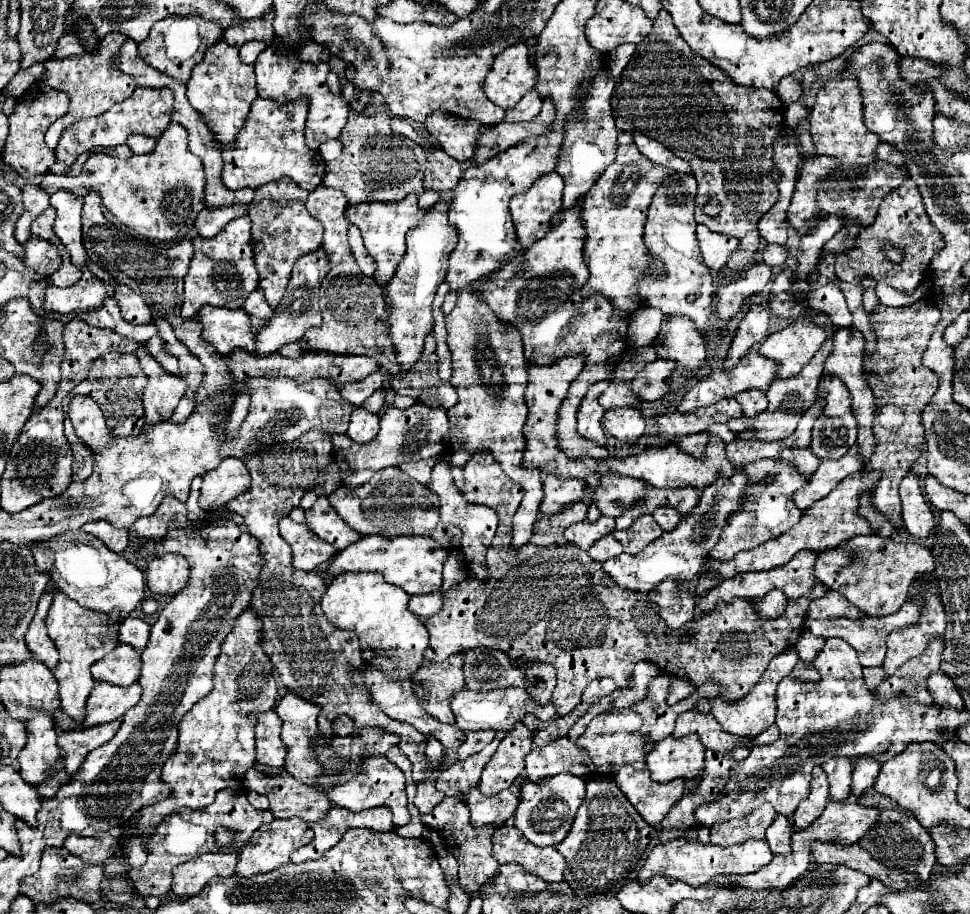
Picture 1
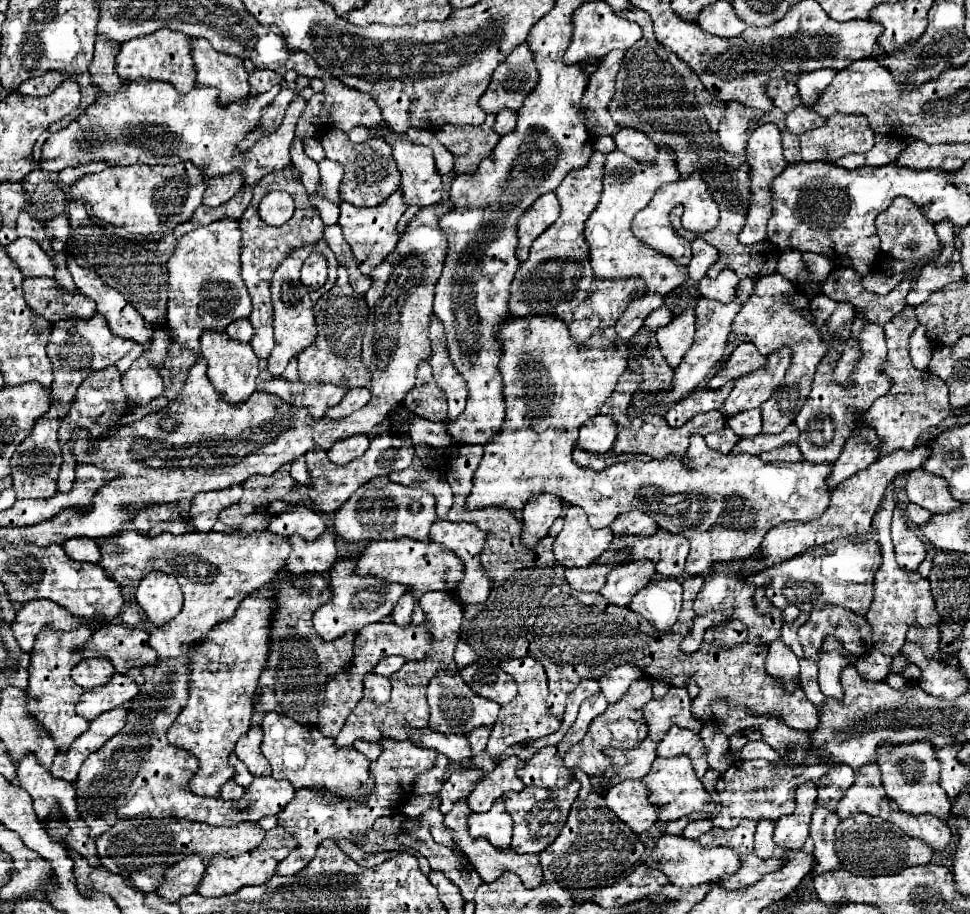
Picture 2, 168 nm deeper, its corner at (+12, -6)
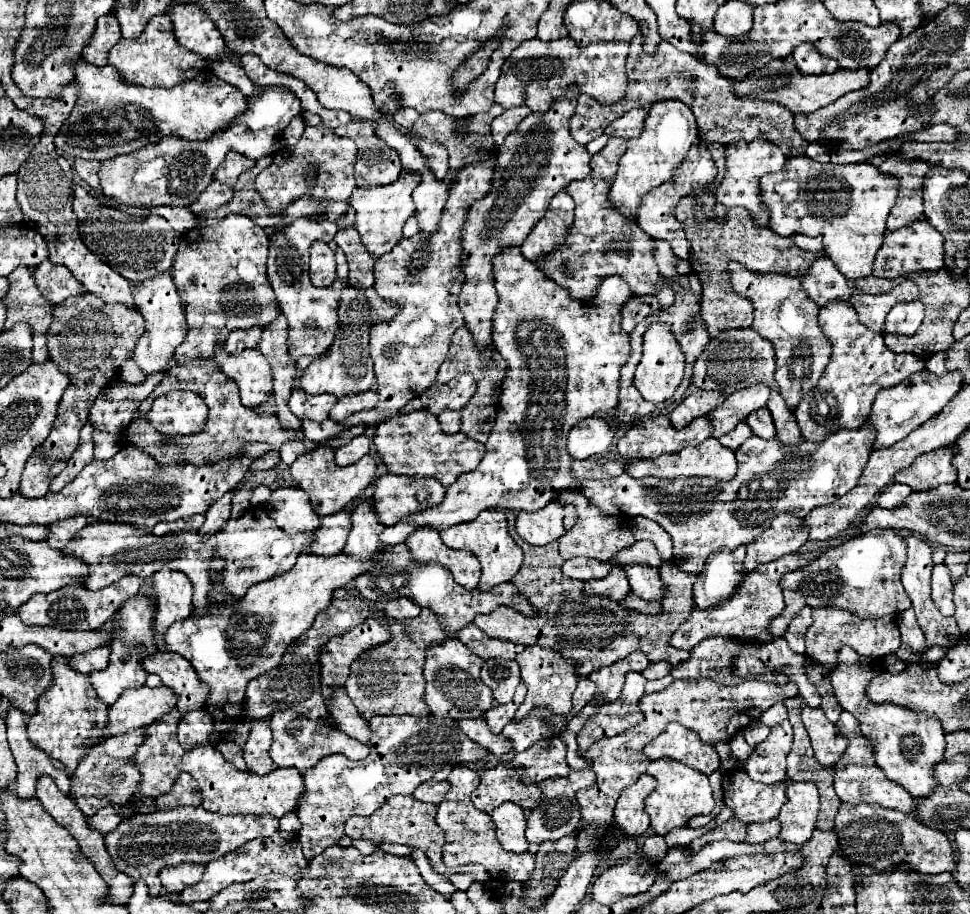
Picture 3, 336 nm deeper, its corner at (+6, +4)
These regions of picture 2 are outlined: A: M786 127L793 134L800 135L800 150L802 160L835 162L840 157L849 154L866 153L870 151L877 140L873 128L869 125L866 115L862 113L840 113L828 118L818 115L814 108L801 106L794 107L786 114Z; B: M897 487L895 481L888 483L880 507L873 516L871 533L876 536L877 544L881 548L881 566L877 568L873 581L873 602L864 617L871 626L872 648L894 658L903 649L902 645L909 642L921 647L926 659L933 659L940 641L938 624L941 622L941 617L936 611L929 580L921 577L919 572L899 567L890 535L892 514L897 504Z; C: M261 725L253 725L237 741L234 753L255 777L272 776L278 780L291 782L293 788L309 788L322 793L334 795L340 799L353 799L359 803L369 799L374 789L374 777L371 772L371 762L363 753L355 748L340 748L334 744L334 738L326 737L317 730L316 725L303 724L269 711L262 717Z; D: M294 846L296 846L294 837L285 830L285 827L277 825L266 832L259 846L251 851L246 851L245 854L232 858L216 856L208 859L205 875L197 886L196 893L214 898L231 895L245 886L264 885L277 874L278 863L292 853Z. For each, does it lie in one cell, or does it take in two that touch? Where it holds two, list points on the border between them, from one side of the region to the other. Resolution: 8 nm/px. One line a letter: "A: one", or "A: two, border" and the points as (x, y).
A: two, border (826, 118), (822, 125), (806, 130), (800, 135)
B: two, border (937, 626), (910, 627), (906, 631), (906, 641)
C: two, border (261, 725), (263, 736), (259, 747), (261, 753), (268, 761), (272, 775)
D: one

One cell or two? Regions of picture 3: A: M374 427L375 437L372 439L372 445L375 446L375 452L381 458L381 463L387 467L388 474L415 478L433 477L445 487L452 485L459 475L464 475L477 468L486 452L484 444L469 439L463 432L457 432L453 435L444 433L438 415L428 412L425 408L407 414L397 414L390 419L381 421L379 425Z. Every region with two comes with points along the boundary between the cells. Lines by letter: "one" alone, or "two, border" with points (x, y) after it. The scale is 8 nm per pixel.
A: one

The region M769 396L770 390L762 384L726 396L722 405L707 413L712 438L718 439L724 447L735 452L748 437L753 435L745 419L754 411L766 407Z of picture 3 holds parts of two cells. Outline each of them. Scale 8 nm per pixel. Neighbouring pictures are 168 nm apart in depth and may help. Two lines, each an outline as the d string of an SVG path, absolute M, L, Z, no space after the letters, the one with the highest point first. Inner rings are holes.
M759 384L748 389L742 389L726 396L725 402L714 411L707 413L712 428L712 438L718 439L741 421L745 421L751 413L766 407L770 396L770 390L766 385Z
M741 421L735 429L732 429L730 433L726 433L726 435L722 435L718 438L721 444L727 449L732 449L734 452L739 449L740 445L743 445L743 442L751 437L753 432L749 425L747 425L746 421Z

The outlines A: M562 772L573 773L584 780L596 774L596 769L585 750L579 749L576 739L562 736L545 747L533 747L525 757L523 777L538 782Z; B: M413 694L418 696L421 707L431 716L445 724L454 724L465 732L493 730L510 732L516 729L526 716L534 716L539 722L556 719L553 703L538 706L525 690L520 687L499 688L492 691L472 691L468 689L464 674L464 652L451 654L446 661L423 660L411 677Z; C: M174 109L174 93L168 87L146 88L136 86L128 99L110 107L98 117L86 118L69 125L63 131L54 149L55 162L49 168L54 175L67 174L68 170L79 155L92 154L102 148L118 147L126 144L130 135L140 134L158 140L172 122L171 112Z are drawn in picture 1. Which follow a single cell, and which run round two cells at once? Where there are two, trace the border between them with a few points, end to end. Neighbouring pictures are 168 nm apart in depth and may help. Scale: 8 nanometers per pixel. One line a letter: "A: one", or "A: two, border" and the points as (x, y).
A: one
B: two, border (466, 686), (458, 689), (450, 697), (449, 707), (454, 723)
C: one

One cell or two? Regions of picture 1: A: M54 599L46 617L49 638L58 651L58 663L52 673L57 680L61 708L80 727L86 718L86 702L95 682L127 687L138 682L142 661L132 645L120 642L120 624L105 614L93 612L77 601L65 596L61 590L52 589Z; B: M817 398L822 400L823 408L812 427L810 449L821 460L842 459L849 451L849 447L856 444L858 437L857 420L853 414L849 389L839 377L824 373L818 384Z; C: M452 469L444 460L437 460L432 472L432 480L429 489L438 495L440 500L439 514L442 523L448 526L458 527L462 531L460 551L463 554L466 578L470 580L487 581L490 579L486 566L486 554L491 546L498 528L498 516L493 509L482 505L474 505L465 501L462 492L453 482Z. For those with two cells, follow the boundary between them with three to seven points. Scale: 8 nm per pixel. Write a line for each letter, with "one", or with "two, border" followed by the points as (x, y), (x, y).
A: two, border (120, 642), (89, 668), (90, 674), (95, 681)
B: one
C: one

